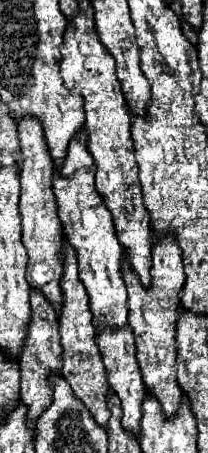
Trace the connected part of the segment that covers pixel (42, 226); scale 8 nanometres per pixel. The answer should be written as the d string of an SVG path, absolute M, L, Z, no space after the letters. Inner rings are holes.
M31 114L19 120L19 140L21 140L21 154L23 154L23 168L21 168L21 200L19 210L23 216L23 246L27 248L29 262L27 262L27 282L33 288L39 288L59 312L61 308L61 290L59 280L63 276L61 268L61 222L57 214L55 194L51 190L53 178L53 158L47 150L47 140L43 138L43 124Z

